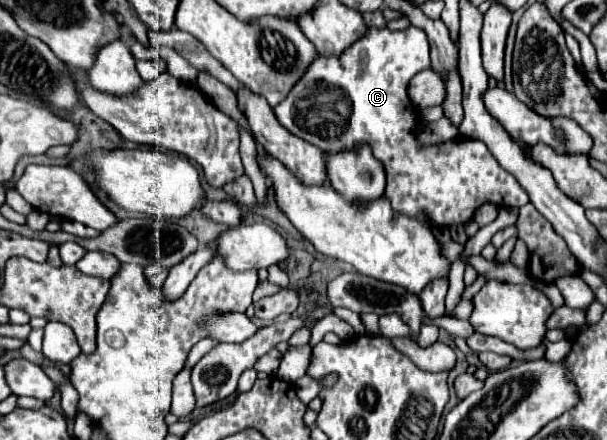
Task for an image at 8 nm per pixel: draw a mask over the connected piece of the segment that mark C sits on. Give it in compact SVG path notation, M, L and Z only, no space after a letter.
M408 26L400 32L390 32L388 28L368 28L366 36L350 46L342 56L318 56L310 64L306 76L292 88L290 96L274 108L278 122L294 136L318 146L322 152L348 152L356 146L370 146L376 160L382 162L386 170L386 192L384 196L392 204L394 216L426 216L432 226L450 228L454 224L466 224L478 206L484 202L524 206L528 204L526 190L518 180L498 166L490 156L486 144L480 140L448 140L442 144L420 146L416 138L418 112L408 98L408 82L420 70L430 68L430 46L426 34L420 28Z

